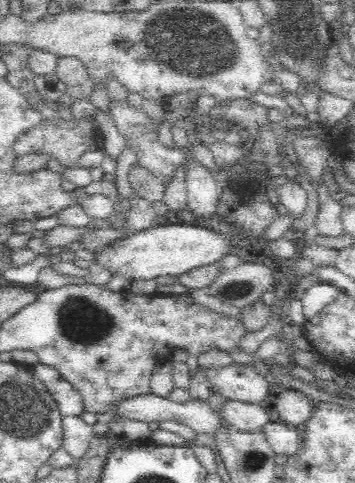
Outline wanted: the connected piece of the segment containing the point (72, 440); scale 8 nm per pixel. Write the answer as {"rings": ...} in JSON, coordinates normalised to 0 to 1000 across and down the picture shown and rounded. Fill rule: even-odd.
{"rings":[[[177,861],[175,878],[180,901],[175,925],[203,944],[211,961],[248,932],[268,896],[259,892],[259,880],[237,874],[223,861]]]}

